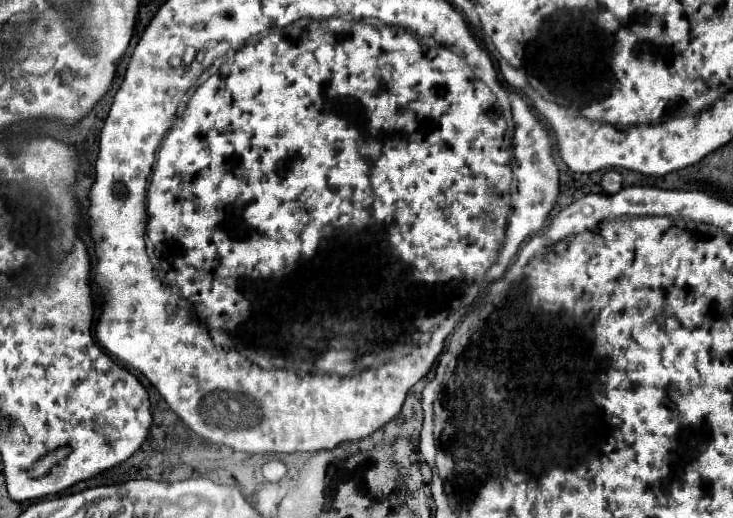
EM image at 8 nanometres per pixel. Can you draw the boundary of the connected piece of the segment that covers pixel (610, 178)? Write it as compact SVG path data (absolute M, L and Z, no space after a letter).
M607 171L601 179L601 187L605 193L615 193L621 189L621 175L617 171Z

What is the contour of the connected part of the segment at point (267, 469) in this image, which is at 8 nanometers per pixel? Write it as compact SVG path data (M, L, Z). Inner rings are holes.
M267 461L265 465L263 465L263 477L267 479L267 481L271 481L271 483L277 483L283 475L287 474L287 467L283 465L281 461Z

